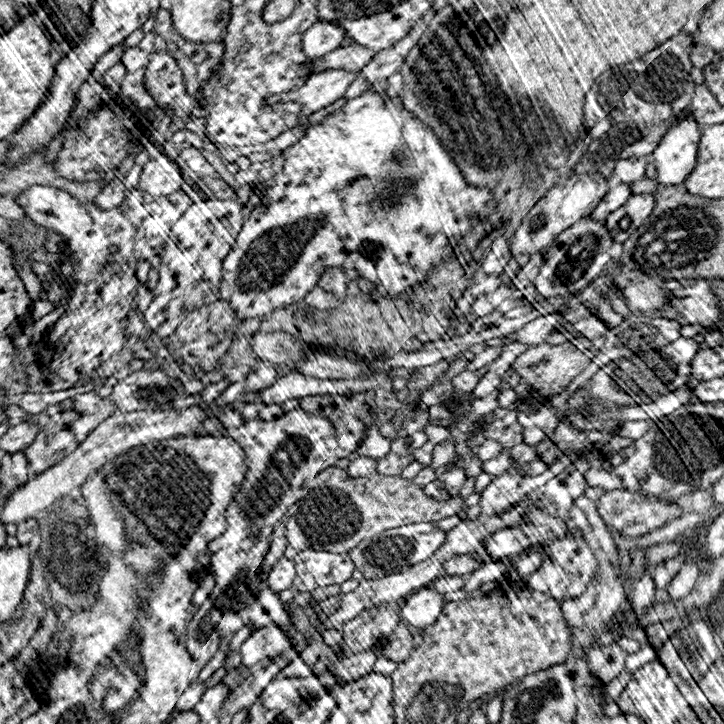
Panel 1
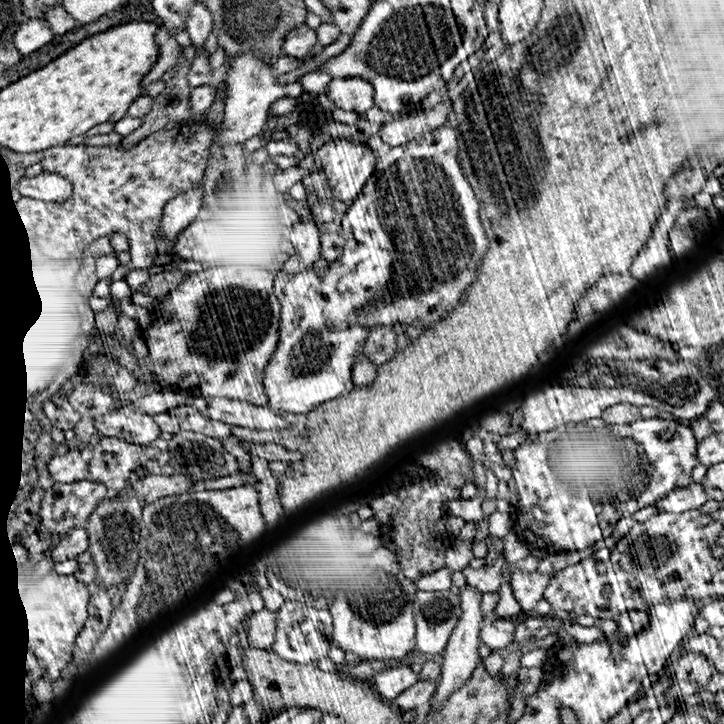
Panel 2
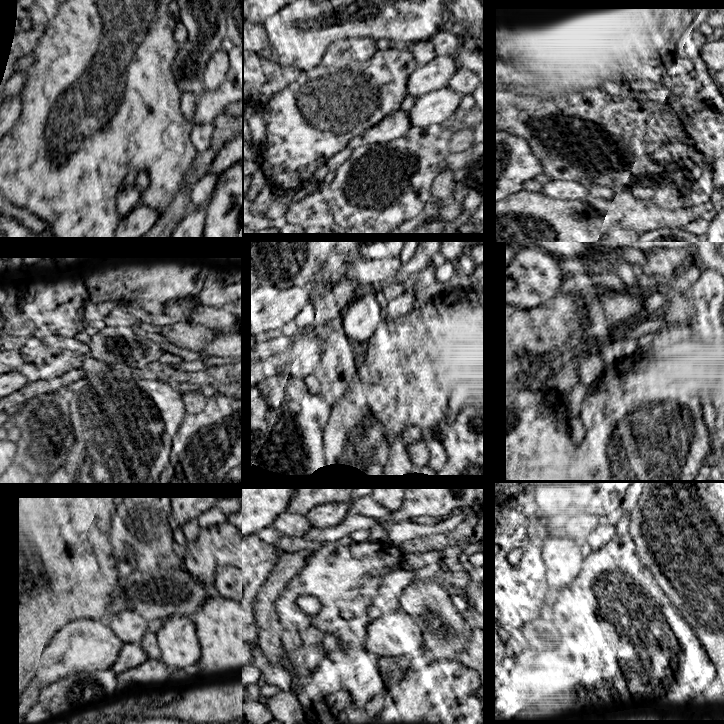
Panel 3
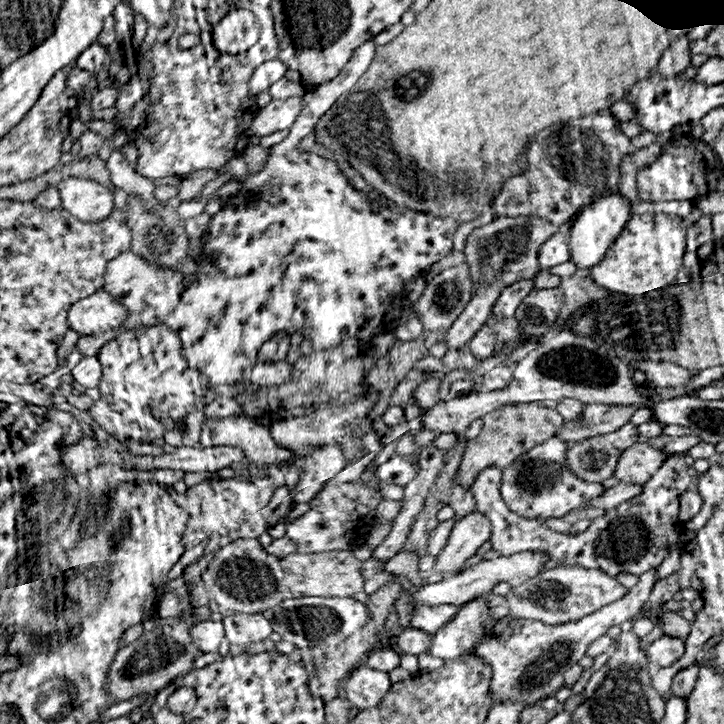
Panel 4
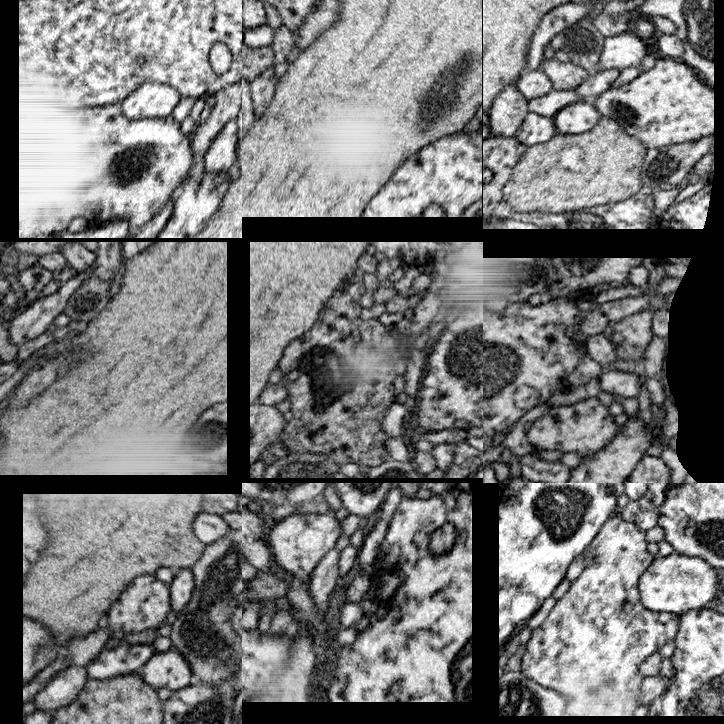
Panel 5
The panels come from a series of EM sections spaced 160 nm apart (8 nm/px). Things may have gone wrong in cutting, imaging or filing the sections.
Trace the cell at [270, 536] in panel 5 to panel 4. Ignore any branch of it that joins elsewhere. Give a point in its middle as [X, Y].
[367, 688]

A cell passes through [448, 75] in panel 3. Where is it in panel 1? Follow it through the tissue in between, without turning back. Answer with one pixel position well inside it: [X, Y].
[711, 364]

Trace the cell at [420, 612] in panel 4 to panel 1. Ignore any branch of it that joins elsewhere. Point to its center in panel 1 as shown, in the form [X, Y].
[506, 542]

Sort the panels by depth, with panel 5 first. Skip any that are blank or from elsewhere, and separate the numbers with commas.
5, 2, 3, 1, 4

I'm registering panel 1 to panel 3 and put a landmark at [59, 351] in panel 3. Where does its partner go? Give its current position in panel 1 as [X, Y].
[82, 415]

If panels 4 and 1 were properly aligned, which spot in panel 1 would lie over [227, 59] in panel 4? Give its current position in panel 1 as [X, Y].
[268, 33]

